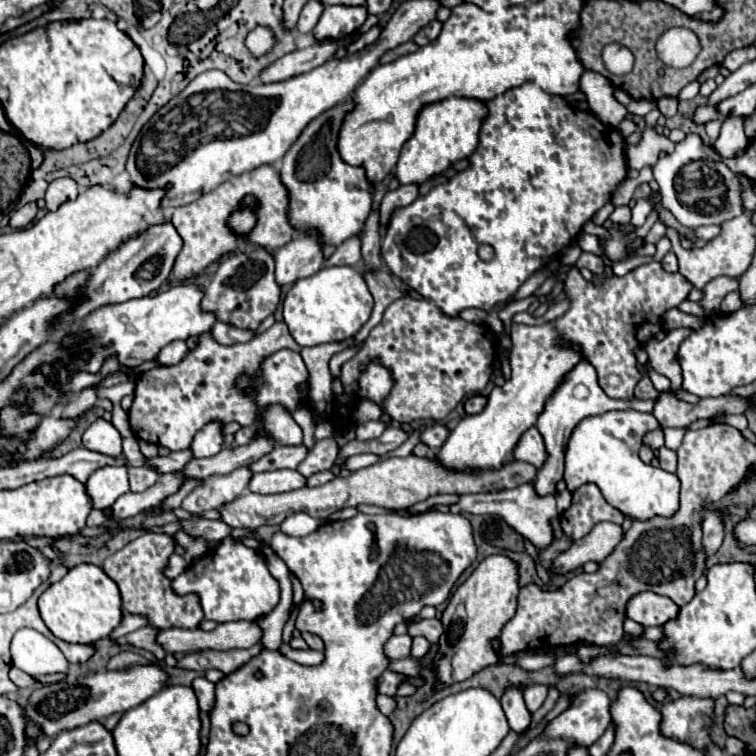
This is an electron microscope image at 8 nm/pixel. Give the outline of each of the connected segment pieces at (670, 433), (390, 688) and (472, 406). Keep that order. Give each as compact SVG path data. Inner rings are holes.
M664 428L663 431L665 434L665 446L671 450L676 451L680 447L681 441L683 439L683 434L685 434L685 431L687 431L687 429ZM677 430L682 431L682 436L680 436Z
M385 671L379 681L377 681L377 693L383 693L383 695L395 695L397 691L397 685L403 681L403 675L399 673L393 673L393 671Z
M483 395L469 397L469 399L465 401L465 413L467 413L467 415L481 413L481 411L483 411L483 407L485 407L485 403L487 403L487 397L483 397Z

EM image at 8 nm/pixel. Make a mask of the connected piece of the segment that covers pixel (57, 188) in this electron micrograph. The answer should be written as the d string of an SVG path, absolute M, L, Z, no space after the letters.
M63 177L63 179L55 179L53 183L49 183L45 201L47 201L47 209L55 211L59 205L63 205L69 199L75 199L79 193L77 183L71 177Z

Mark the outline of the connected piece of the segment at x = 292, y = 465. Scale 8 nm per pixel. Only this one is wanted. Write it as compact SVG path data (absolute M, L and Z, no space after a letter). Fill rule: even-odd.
M279 445L279 449L273 449L271 453L263 455L257 463L251 465L253 473L261 473L261 471L273 471L273 469L297 469L297 465L305 459L307 455L307 447L305 445Z

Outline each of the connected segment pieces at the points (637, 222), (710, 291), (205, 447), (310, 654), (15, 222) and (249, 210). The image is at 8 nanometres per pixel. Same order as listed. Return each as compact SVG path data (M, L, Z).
M639 199L635 203L635 207L633 207L633 219L631 219L631 223L635 227L641 227L647 221L647 217L651 215L651 211L653 211L653 205L647 199Z
M721 275L721 277L715 277L713 281L709 281L703 291L705 291L705 297L701 299L701 307L705 309L707 315L711 313L719 313L719 305L723 301L723 297L731 291L737 291L739 289L739 281L735 277L727 277L727 275Z
M209 421L193 439L191 449L195 457L213 457L223 449L223 423L221 421Z
M283 645L279 649L283 655L287 655L289 659L301 663L301 665L319 665L323 661L323 653L321 651L313 651L313 649L307 649L307 651L295 651L291 649L289 645Z
M27 203L27 205L23 205L19 211L15 211L15 215L11 217L9 225L11 225L13 229L21 229L21 227L29 225L29 223L35 219L35 215L37 215L37 203Z
M245 197L243 209L237 211L237 213L233 213L233 215L229 217L229 225L231 225L237 233L247 235L247 233L251 231L251 227L255 225L255 213L253 213L253 209L255 209L255 199L253 199L253 197Z

